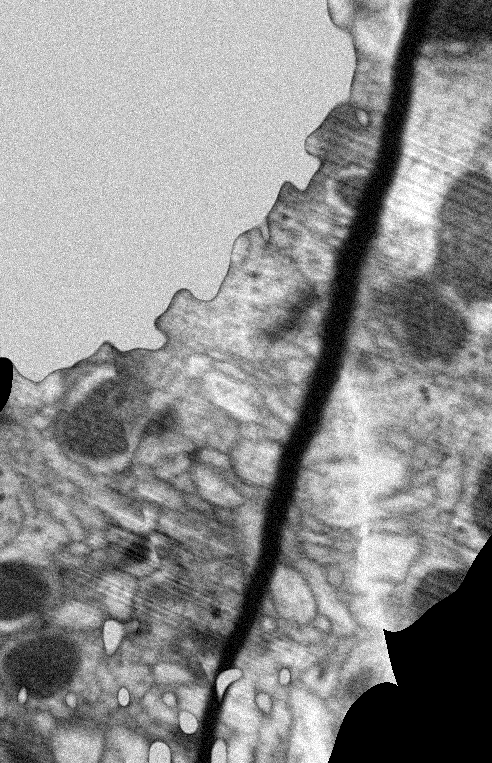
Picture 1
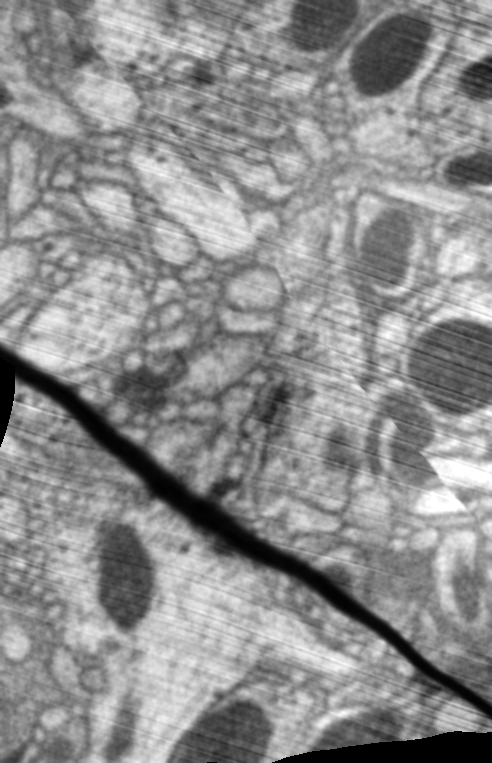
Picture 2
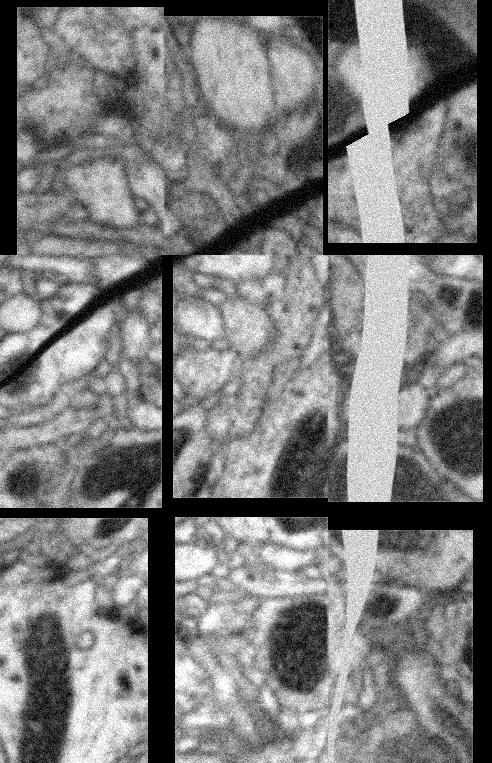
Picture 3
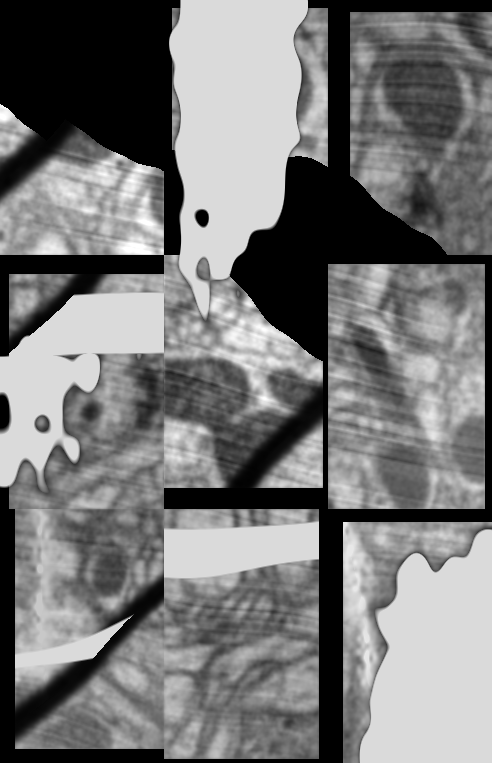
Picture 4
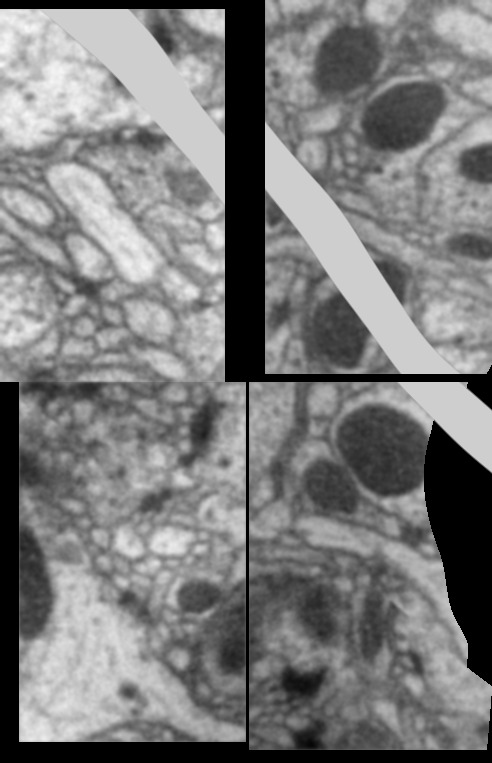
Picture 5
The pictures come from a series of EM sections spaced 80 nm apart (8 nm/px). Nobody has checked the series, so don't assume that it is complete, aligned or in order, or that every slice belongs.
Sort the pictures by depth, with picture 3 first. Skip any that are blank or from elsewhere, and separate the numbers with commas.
3, 2, 5, 1, 4

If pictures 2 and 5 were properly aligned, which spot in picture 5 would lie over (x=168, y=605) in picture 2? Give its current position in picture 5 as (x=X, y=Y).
(x=64, y=634)

